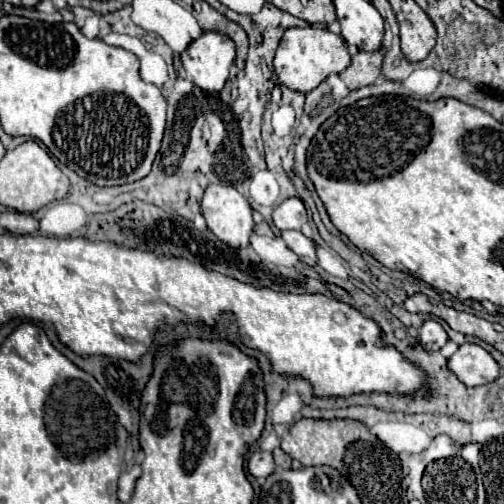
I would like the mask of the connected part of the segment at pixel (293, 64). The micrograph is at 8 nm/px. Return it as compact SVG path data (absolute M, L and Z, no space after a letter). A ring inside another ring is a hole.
M293 27L293 29L287 29L279 47L277 47L277 53L275 53L275 75L277 75L277 81L293 91L299 91L299 93L309 93L313 91L321 81L325 81L327 75L331 73L341 73L343 69L347 69L351 63L351 57L347 53L347 47L345 47L345 41L341 35L335 35L327 29L319 29L319 27L305 27L305 29L299 29L299 27Z

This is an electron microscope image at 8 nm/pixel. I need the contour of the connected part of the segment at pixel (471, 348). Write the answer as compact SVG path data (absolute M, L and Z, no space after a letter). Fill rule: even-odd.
M461 345L449 359L449 369L469 387L485 385L501 375L499 363L481 345Z

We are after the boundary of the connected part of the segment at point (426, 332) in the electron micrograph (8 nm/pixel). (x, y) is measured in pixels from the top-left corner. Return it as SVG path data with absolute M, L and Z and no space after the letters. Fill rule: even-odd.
M429 319L419 329L419 343L425 347L425 351L439 351L447 343L447 333L441 327L441 323Z

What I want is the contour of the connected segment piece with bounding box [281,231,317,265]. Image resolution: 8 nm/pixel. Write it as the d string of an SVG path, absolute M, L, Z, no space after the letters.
M283 231L281 237L287 243L287 247L301 257L303 263L307 263L307 265L315 265L317 263L315 243L309 237L305 237L301 231Z

